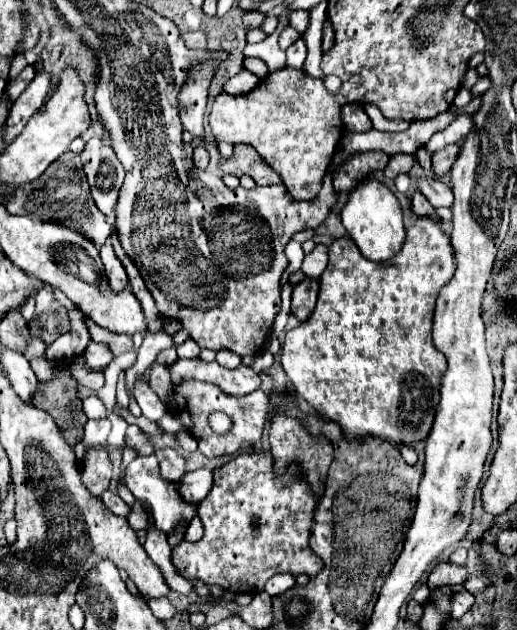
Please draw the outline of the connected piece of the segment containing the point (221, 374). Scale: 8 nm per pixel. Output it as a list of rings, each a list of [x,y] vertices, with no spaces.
[[[193,358],[193,360],[177,360],[171,366],[171,382],[173,386],[177,386],[183,380],[207,380],[215,386],[219,386],[225,394],[231,396],[243,396],[243,394],[251,394],[259,388],[261,378],[259,374],[241,364],[235,370],[227,370],[223,366],[219,366],[217,362],[203,362],[201,358]]]

